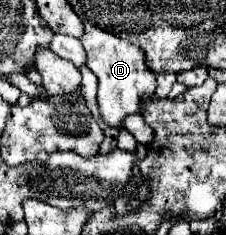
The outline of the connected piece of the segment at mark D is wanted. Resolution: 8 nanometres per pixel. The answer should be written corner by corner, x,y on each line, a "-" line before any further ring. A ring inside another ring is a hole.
88,24
82,44
88,54
88,68
98,78
98,106
106,124
120,126
128,114
140,114
140,98
144,94
154,94
156,76
146,66
146,58
140,46
134,46
128,40
112,36
110,32

